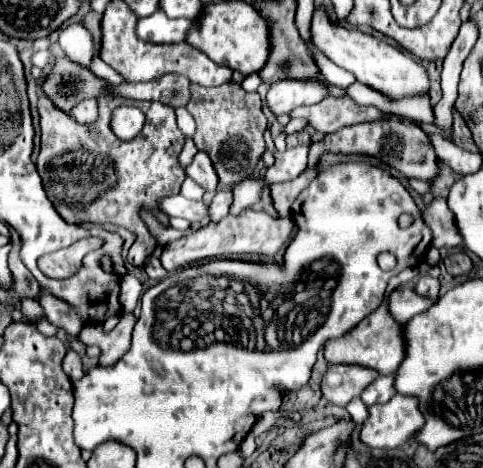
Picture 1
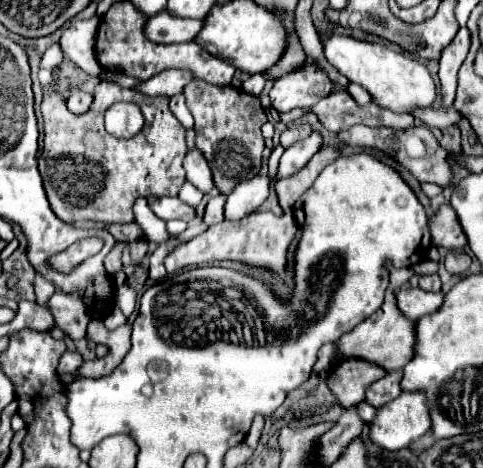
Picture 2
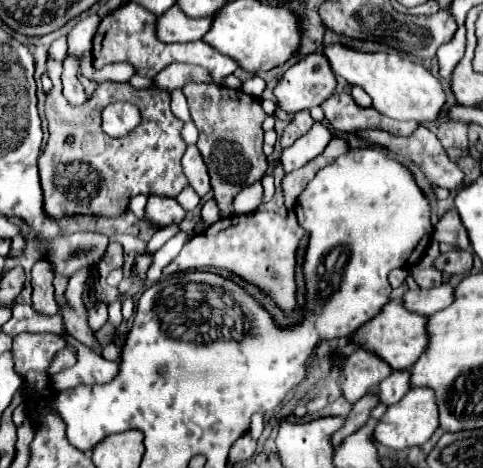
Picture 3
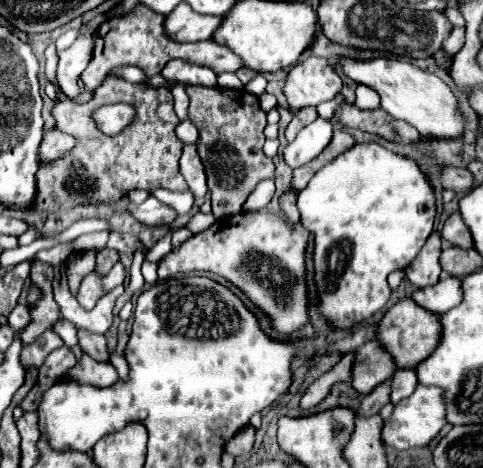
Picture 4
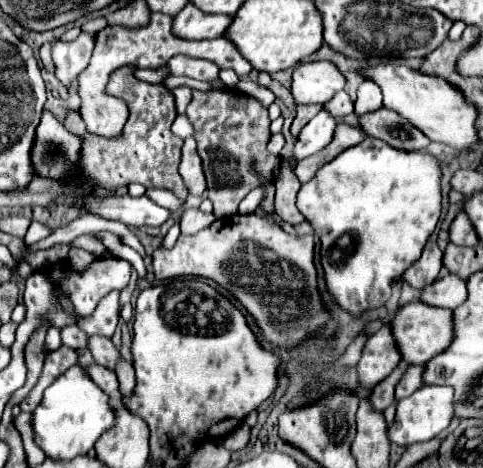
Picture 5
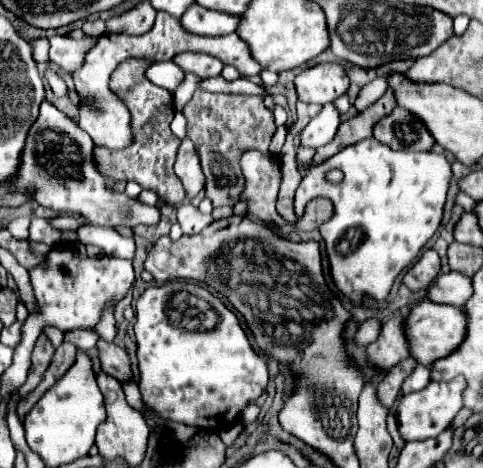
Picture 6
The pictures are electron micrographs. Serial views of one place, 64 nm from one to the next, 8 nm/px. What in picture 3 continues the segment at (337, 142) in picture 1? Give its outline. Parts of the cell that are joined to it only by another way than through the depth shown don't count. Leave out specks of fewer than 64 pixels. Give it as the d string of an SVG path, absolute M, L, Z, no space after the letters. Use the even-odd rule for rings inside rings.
M420 126L414 132L414 136L408 136L408 138L398 138L398 136L392 136L392 134L384 132L384 130L358 130L356 134L366 138L372 144L380 144L380 146L388 148L390 152L398 154L400 158L408 158L408 160L420 164L424 174L428 176L428 180L432 184L436 184L436 186L442 186L442 188L448 188L448 190L458 190L464 184L464 172L450 158L446 158L446 152L444 152L440 140L426 126Z

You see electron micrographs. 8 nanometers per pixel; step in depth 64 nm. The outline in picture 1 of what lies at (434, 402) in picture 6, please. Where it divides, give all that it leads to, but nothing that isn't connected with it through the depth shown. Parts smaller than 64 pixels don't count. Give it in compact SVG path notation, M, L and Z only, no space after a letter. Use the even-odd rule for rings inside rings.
M396 394L386 404L370 406L370 416L360 428L360 438L370 448L398 448L424 426L416 396Z

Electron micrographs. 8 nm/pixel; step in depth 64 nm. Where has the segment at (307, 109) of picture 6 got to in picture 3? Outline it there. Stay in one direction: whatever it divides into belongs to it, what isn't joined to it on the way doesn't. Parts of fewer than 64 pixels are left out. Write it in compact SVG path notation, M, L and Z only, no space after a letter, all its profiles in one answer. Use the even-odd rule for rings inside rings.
M308 110L294 114L294 118L290 120L290 124L284 128L284 134L280 136L280 146L282 148L292 146L296 138L300 138L304 132L308 132L308 128L312 128L312 124L314 124L314 120L312 120L312 116L310 116Z

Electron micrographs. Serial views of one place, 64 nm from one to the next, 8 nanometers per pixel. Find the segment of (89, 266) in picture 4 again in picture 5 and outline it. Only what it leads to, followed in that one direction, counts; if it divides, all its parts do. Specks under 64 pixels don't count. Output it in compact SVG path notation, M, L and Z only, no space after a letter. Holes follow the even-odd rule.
M70 248L70 252L68 252L68 260L70 260L70 266L74 268L74 270L84 270L84 266L88 266L92 260L94 260L94 254L90 254L90 252L86 252L86 250L82 250L82 248Z

